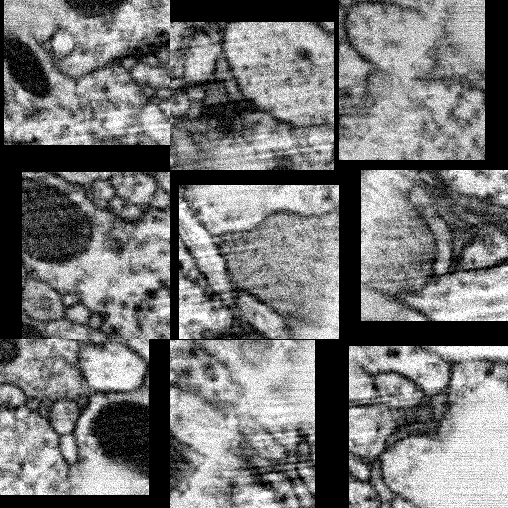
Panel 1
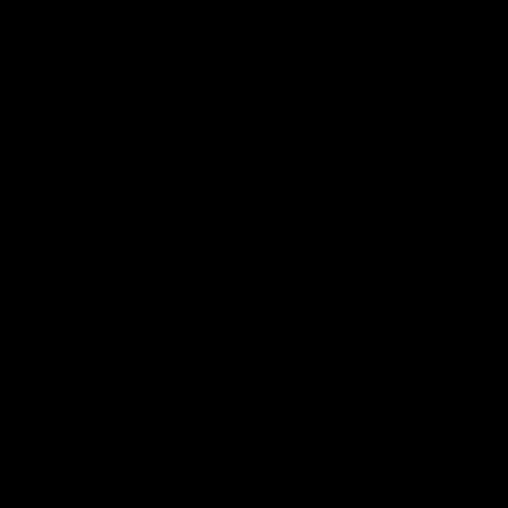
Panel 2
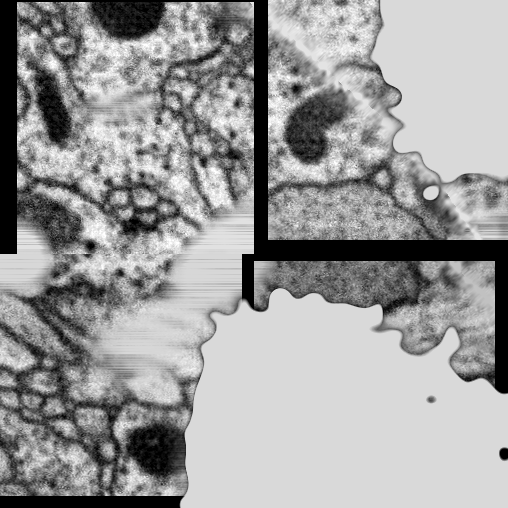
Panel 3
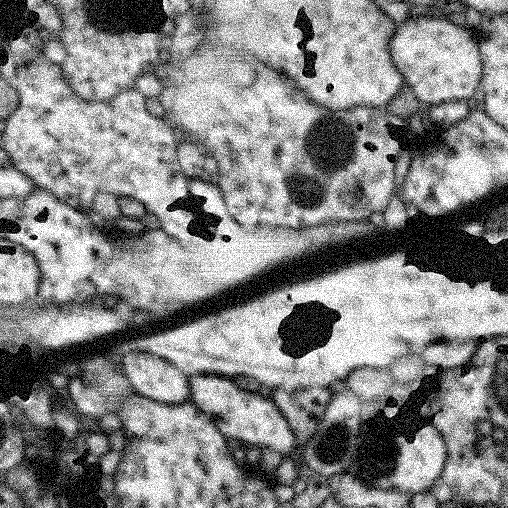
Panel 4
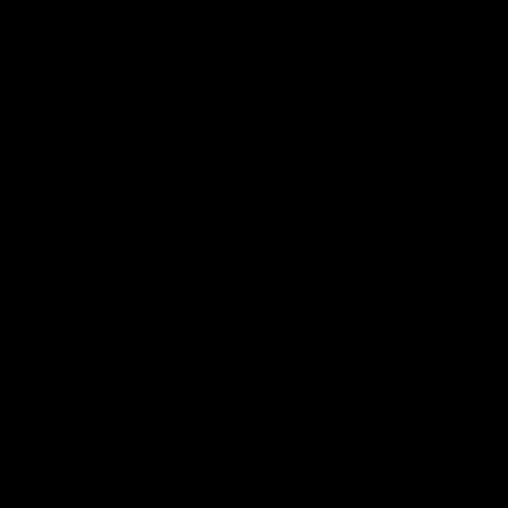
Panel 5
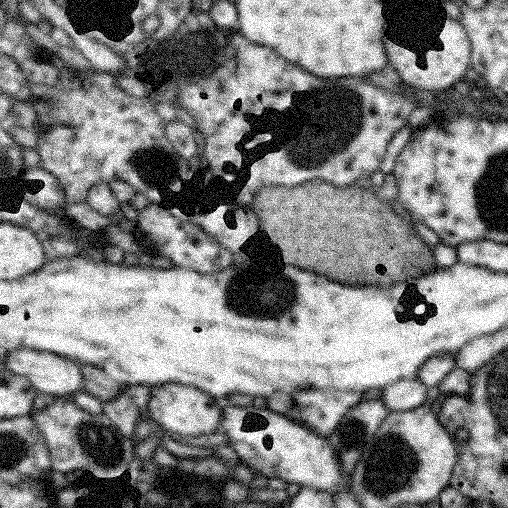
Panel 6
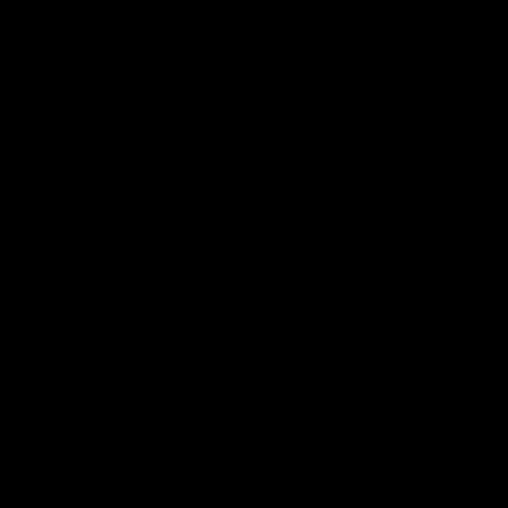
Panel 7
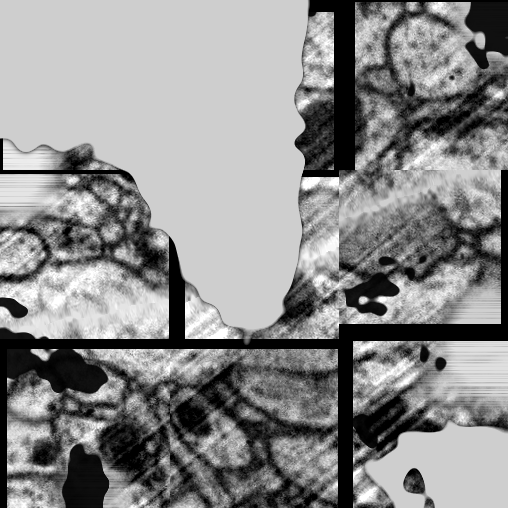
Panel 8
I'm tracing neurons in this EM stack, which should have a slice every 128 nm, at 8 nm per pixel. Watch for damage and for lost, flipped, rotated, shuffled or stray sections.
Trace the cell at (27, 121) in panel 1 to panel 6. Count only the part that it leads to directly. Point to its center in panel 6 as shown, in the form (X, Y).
(89, 131)

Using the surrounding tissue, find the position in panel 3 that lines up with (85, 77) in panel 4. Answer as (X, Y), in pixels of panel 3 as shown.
(103, 73)

